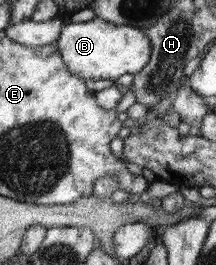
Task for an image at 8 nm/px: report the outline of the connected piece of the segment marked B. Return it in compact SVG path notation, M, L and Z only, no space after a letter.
M95 17L87 22L68 23L61 27L56 45L71 74L89 80L115 80L123 74L137 74L149 62L151 45L144 29L117 26Z

